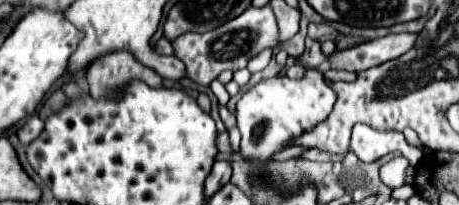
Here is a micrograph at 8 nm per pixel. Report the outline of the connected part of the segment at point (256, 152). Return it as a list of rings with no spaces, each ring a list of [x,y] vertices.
[[[316,69],[306,71],[304,79],[272,77],[260,81],[236,103],[236,121],[242,135],[240,153],[252,165],[266,165],[272,155],[290,147],[290,141],[310,131],[316,123],[324,121],[336,103],[336,93],[326,85],[324,75]]]

